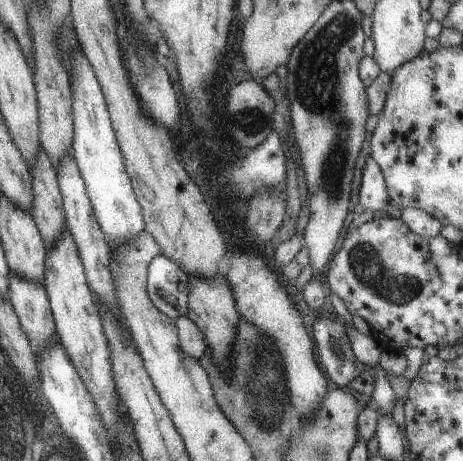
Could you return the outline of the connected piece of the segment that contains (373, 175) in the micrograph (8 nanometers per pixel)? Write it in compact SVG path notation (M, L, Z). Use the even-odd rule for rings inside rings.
M371 157L367 158L366 166L364 166L359 204L374 213L390 205L384 174L376 160Z

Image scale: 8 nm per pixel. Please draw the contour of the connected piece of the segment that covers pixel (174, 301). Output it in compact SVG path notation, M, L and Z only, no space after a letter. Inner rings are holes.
M155 256L147 268L147 293L154 306L166 316L177 319L187 316L189 278L169 258Z

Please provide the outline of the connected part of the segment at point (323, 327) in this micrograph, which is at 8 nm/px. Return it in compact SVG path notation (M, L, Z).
M317 315L314 323L314 342L318 358L330 380L345 388L359 374L360 366L353 354L346 328L339 318L323 318Z

